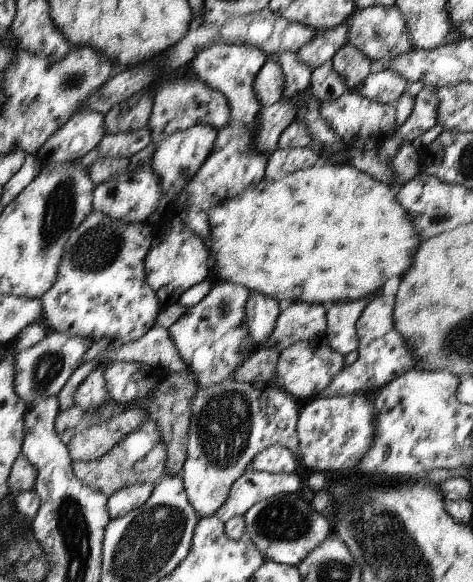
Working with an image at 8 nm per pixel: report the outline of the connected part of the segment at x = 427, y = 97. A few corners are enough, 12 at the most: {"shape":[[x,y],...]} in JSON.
{"shape":[[424,86],[412,113],[377,151],[392,161],[437,122],[437,88]]}

